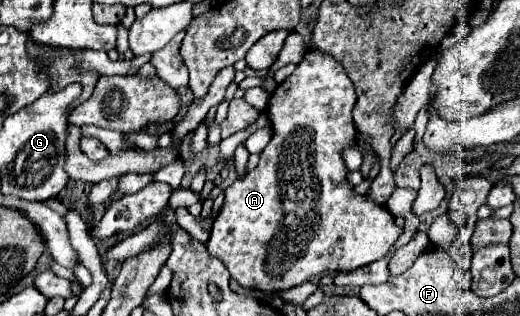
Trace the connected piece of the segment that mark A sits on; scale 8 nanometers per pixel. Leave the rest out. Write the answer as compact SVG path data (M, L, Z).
M304 54L302 62L296 66L296 70L282 84L278 84L278 88L270 94L266 114L268 114L270 126L272 126L272 140L262 150L258 166L254 170L250 170L244 178L236 180L232 186L226 188L222 210L216 216L214 224L212 224L212 234L210 234L210 240L208 240L210 256L218 258L242 288L254 288L254 290L262 290L262 292L280 292L280 290L284 292L284 290L290 290L292 286L298 286L298 284L302 284L302 282L306 282L306 280L310 280L310 278L314 278L322 272L332 272L332 270L350 272L350 270L356 270L360 266L366 266L370 262L376 262L376 260L384 258L388 254L388 250L392 248L392 244L396 242L396 238L402 234L402 228L396 226L396 222L394 222L392 214L388 212L388 208L382 206L382 204L376 204L366 194L356 194L354 186L346 178L348 168L344 164L342 154L344 154L344 148L354 146L356 138L358 138L358 128L356 128L354 118L352 118L354 104L356 104L354 86L350 82L350 78L346 76L344 68L330 54Z

